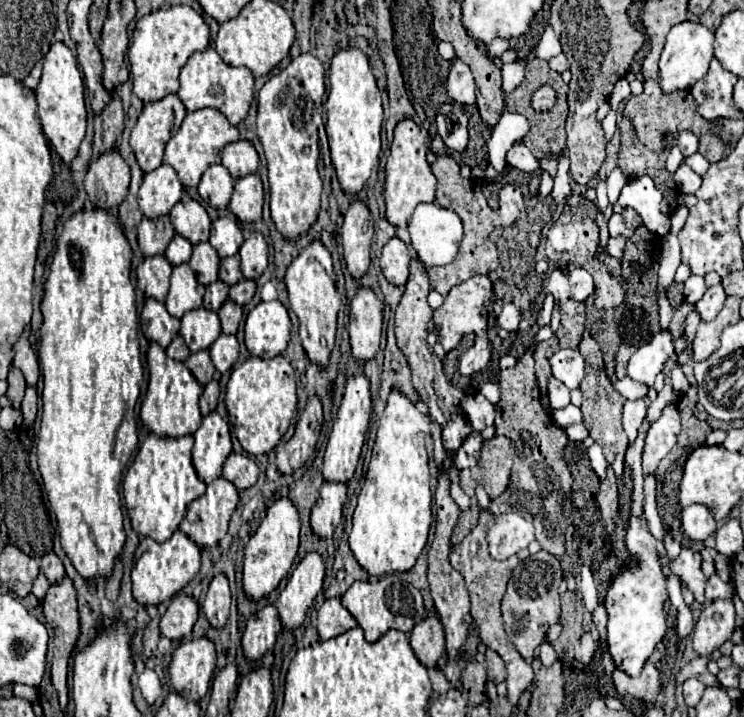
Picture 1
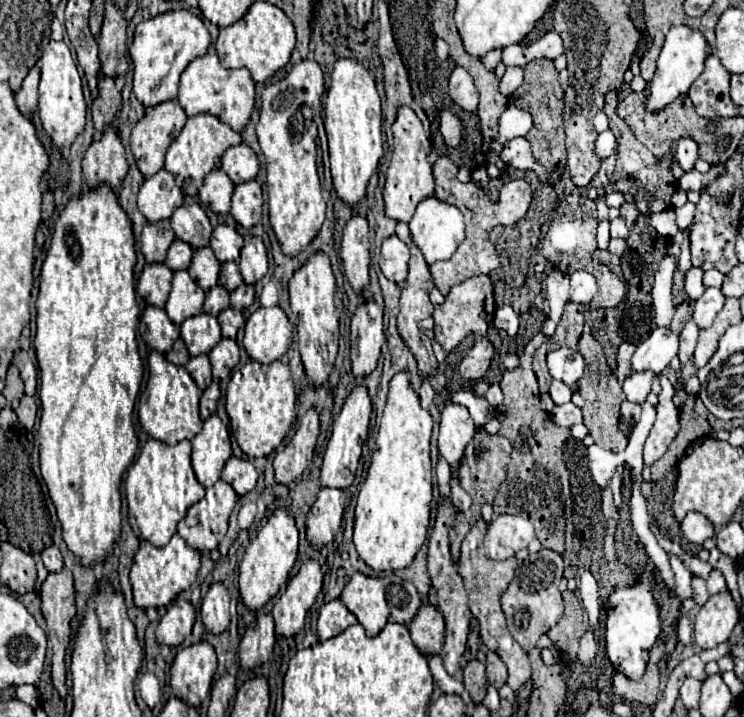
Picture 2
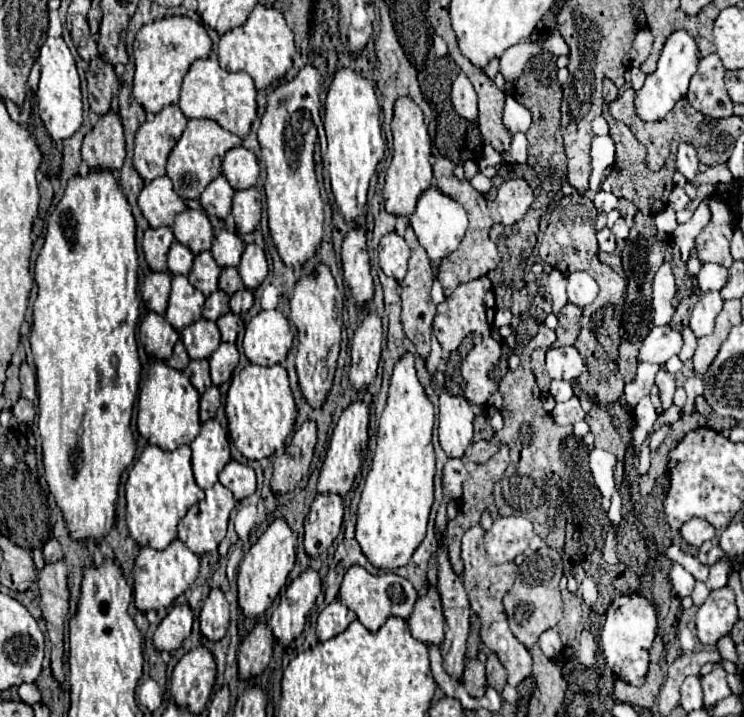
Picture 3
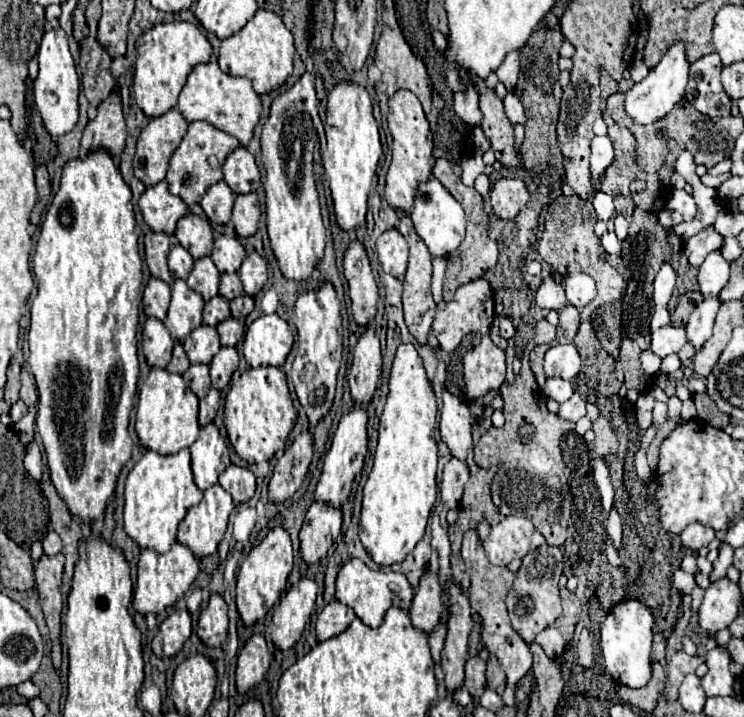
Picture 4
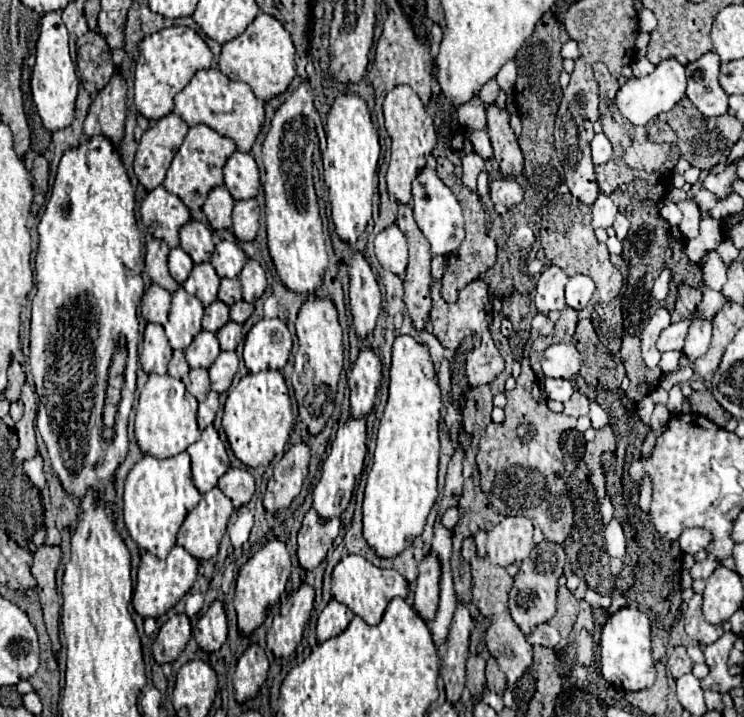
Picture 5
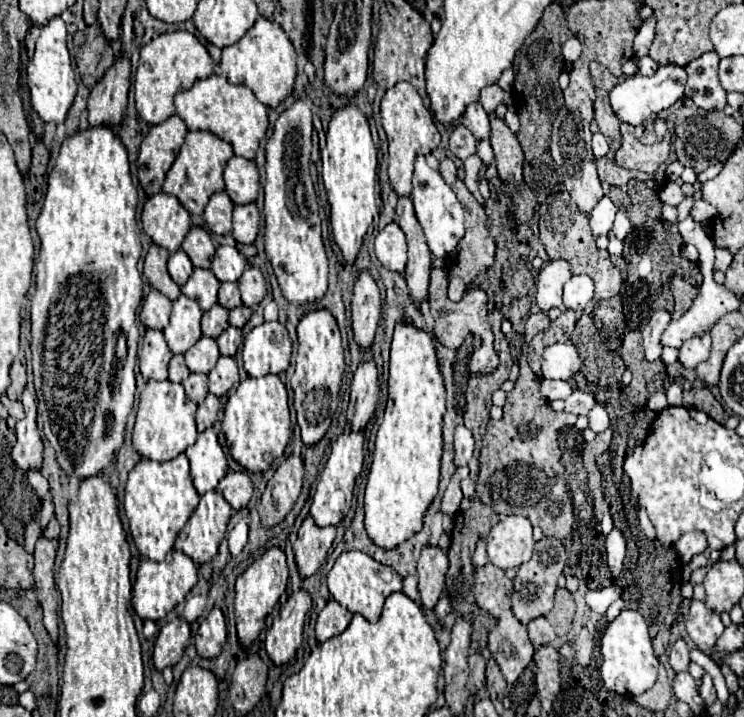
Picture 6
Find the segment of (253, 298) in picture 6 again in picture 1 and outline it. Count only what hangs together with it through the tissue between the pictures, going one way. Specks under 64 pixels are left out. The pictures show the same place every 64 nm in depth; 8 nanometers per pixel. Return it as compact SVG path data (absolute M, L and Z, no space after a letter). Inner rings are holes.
M254 232L250 238L244 240L240 246L240 260L242 260L242 274L244 278L260 278L260 274L268 266L268 242L260 232Z

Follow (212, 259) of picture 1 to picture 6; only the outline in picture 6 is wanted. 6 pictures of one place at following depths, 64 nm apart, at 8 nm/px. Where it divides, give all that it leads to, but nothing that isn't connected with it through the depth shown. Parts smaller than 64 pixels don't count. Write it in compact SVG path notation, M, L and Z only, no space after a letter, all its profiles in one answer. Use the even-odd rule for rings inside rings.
M194 268L192 276L188 282L180 288L188 298L194 298L202 310L210 310L216 304L216 294L218 294L220 282L216 276L212 276L212 270L208 268Z

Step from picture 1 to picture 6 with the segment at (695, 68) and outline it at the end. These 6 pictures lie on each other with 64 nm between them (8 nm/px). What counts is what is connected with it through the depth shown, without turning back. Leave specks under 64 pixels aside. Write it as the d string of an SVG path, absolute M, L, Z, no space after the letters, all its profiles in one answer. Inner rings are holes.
M668 64L668 66L660 66L656 70L654 76L630 76L624 82L620 82L618 86L614 86L614 90L610 92L610 104L614 114L630 124L642 124L646 122L650 116L656 116L662 110L668 110L674 102L678 102L684 96L684 86L686 86L686 72L684 68L676 66L676 64Z

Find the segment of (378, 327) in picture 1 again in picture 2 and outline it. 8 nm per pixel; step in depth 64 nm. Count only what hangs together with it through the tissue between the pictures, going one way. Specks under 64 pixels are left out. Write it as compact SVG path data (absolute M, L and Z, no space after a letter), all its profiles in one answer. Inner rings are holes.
M372 298L362 300L352 316L350 326L350 358L354 376L366 376L376 368L384 340L382 308Z

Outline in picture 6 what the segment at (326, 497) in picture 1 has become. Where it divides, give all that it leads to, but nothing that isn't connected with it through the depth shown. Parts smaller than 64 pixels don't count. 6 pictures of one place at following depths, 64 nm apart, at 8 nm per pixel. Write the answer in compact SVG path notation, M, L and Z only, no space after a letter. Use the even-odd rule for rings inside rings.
M306 516L298 530L298 542L294 542L294 554L298 572L302 578L312 576L320 564L326 560L328 548L332 546L336 538L336 528L320 528L312 520L312 516Z

